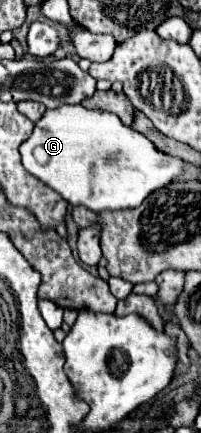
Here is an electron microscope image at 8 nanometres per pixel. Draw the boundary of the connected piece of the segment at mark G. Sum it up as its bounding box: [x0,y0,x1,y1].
[20,105,184,211]

